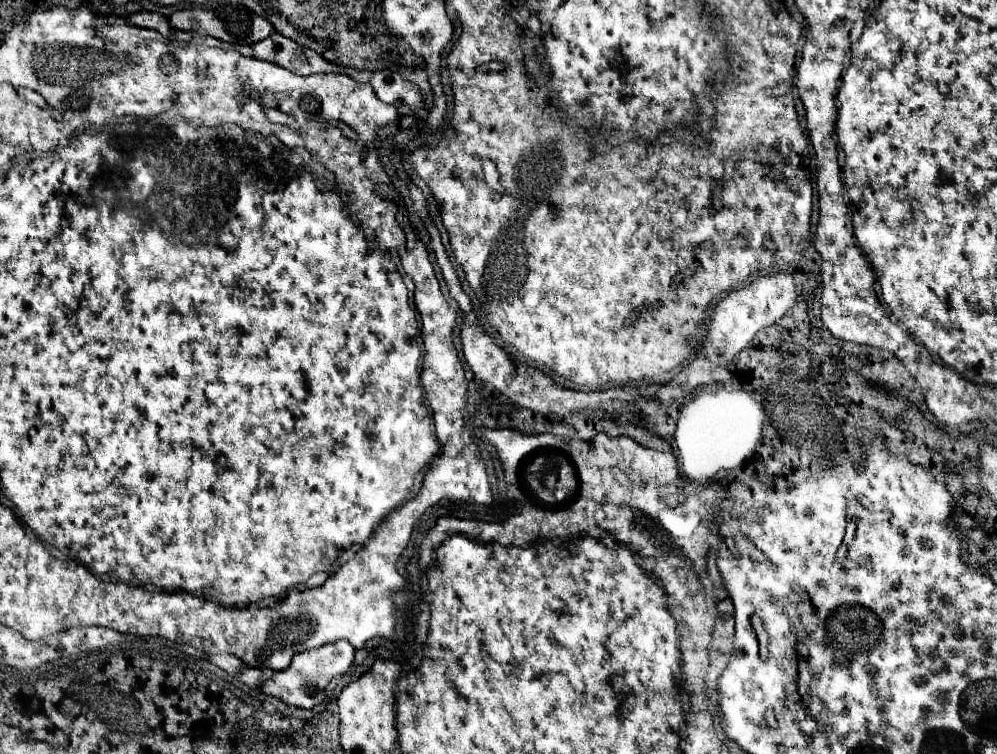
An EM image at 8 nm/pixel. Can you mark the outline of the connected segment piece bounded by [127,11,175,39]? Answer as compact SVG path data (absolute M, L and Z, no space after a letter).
M141 11L141 13L133 13L127 17L127 21L131 25L139 25L143 29L155 29L159 33L163 33L163 37L171 37L175 39L175 29L169 25L169 21L159 15L159 13L147 13L147 11Z

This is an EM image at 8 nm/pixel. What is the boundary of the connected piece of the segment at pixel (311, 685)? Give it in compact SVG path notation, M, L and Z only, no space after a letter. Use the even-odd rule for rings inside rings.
M335 641L329 645L323 645L319 649L311 649L305 653L297 653L285 671L273 673L273 697L279 697L283 703L291 707L301 709L313 709L315 705L321 705L325 699L325 687L335 675L343 675L353 665L355 649L347 641Z

